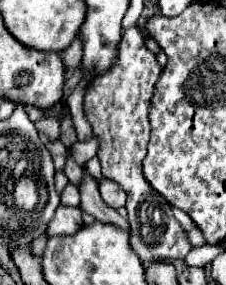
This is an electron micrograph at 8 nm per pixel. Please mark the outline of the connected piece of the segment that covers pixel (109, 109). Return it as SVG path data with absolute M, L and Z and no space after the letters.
M130 27L122 33L118 45L116 63L94 77L84 95L84 113L94 137L100 139L98 159L102 163L102 175L116 181L128 195L128 223L130 223L130 249L140 257L144 265L154 261L172 263L184 259L192 249L188 235L172 215L172 207L162 199L142 177L142 159L146 157L146 145L150 141L148 107L154 85L160 77L156 55L144 47L144 35L138 27Z

